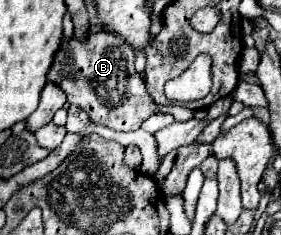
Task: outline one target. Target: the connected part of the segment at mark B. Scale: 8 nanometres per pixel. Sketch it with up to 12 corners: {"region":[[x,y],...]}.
{"region":[[117,34],[63,36],[47,80],[111,130],[137,130],[155,106]]}

